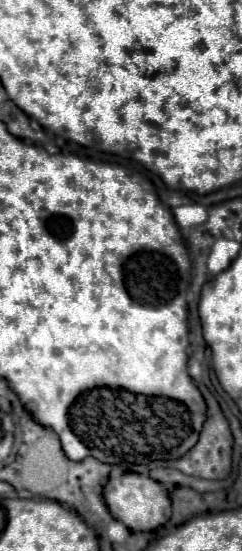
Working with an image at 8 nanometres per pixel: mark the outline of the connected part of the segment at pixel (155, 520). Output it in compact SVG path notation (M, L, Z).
M123 474L105 484L103 496L113 518L121 520L131 532L153 532L171 518L171 500L169 492L149 476L141 474Z

